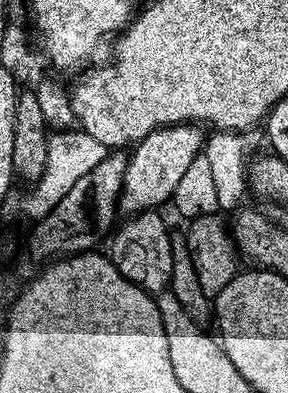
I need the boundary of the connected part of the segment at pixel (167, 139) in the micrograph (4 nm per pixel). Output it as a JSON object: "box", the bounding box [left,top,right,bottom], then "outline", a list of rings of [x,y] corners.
{"box":[119,124,206,214],"outline":[[[173,124],[170,128],[156,128],[131,149],[126,174],[120,191],[119,211],[125,214],[159,209],[159,204],[168,204],[184,177],[190,162],[203,153],[206,132],[195,124]]]}

